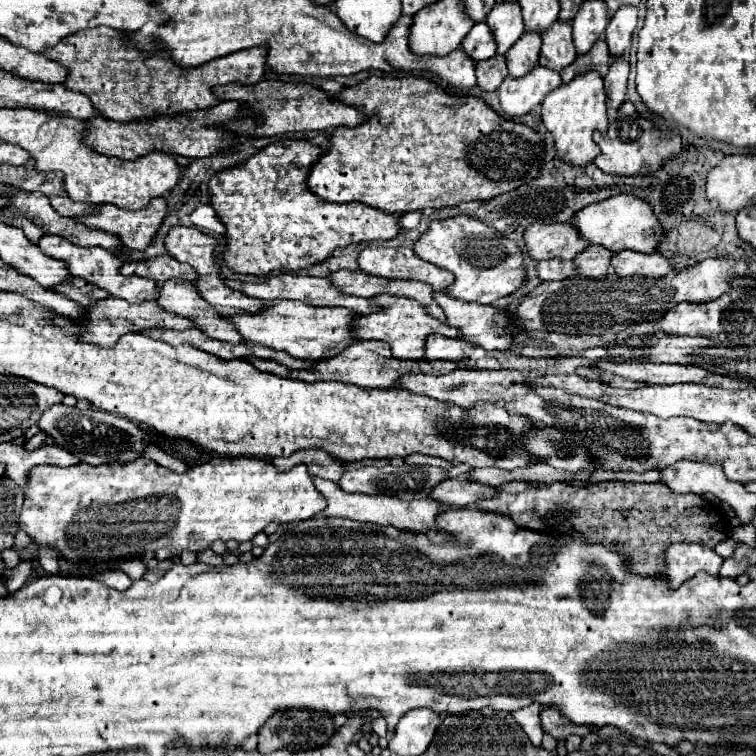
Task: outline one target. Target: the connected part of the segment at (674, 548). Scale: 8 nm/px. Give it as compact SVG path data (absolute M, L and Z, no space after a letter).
M676 543L670 545L666 551L666 563L668 569L662 571L660 575L666 575L672 587L682 585L686 579L694 577L698 571L706 571L710 575L718 575L722 567L722 557L704 545L696 543Z

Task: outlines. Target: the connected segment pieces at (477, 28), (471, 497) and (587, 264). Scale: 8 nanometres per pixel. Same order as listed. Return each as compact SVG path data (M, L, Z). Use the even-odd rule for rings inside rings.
M476 23L468 31L468 35L462 39L462 49L476 63L486 61L492 55L496 55L496 43L492 43L492 33L488 31L488 25L486 23Z
M468 475L446 479L428 493L428 499L450 507L468 507L482 497L492 497L492 487L474 483L468 479Z
M590 245L588 249L584 249L584 253L580 253L574 259L576 273L586 275L586 277L604 277L608 275L610 257L612 253L608 253L608 249L602 249L600 245Z

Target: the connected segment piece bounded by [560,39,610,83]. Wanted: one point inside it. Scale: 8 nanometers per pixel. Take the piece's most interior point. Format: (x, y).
(598, 59)

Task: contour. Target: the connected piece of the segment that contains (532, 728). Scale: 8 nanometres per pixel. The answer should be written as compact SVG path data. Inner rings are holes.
M528 705L524 709L518 709L512 713L512 717L522 725L522 729L526 731L526 735L530 737L532 745L534 747L540 747L542 745L542 731L540 731L540 719L538 719L538 713L540 713L540 705Z

